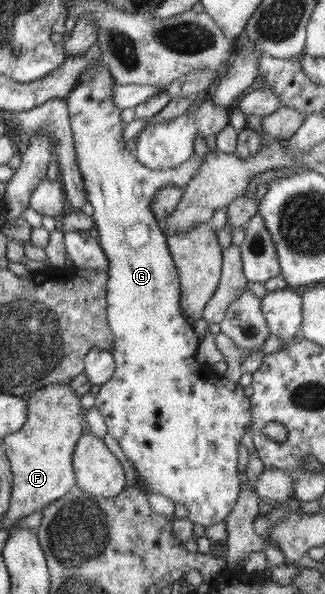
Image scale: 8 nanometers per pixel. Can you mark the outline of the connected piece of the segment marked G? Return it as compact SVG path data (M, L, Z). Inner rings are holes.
M94 61L78 77L78 85L66 97L86 200L94 207L92 219L99 233L97 240L107 258L107 322L115 339L112 353L116 369L113 376L100 386L94 406L104 416L108 435L118 441L136 471L137 487L145 493L164 495L174 504L180 503L188 511L187 519L208 528L225 521L240 493L238 446L246 427L252 427L250 399L240 384L219 374L202 372L202 364L195 358L201 340L182 313L179 274L165 232L149 204L154 195L169 184L185 188L209 149L206 139L197 135L195 155L176 170L151 171L143 167L126 150L124 124L120 117L122 110L112 103L114 84L108 67Z

